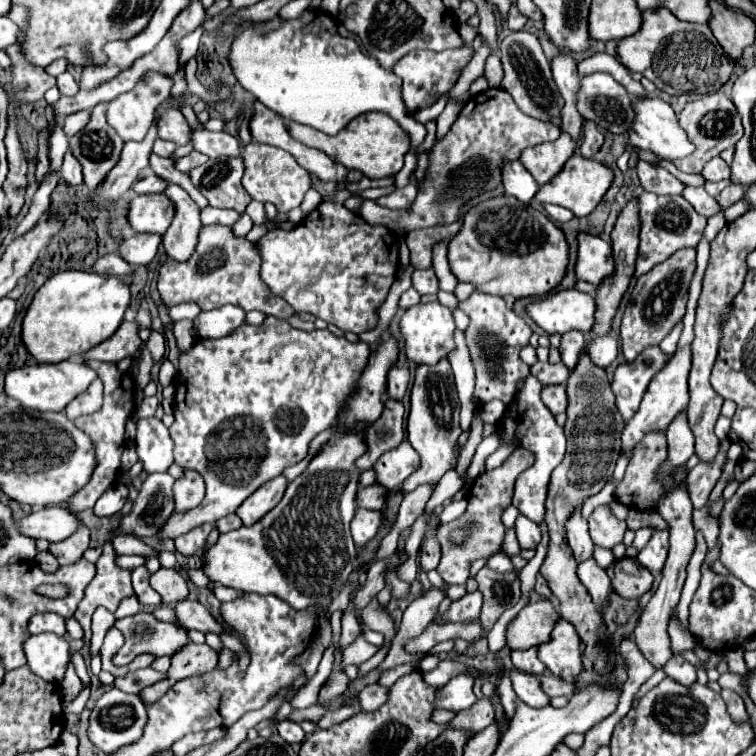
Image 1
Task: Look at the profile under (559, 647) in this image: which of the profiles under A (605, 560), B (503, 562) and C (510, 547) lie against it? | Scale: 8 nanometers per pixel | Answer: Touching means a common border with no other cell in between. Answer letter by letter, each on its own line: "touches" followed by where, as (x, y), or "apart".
A: apart
B: apart
C: apart

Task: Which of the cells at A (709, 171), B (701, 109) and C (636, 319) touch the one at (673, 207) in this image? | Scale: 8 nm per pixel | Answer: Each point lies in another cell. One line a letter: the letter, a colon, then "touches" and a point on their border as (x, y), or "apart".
A: apart
B: apart
C: touches (665, 260)

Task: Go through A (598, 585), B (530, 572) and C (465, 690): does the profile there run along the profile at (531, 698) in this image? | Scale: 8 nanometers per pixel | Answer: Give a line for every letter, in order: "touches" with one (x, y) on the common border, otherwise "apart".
A: apart
B: apart
C: apart

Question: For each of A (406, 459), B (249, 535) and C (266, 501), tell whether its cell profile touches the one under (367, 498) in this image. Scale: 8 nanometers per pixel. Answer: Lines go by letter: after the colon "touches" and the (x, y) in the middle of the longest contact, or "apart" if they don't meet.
A: touches (383, 486)
B: touches (355, 498)
C: apart

